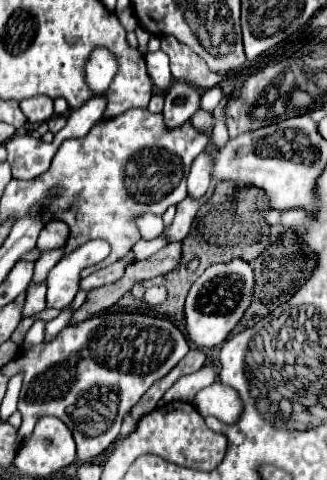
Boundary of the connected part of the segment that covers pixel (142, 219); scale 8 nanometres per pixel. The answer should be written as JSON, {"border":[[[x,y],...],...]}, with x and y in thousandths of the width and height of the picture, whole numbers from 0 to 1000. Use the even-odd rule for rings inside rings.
{"border":[[[474,446],[425,450],[419,454],[419,471],[425,471],[425,483],[431,483],[437,500],[468,500],[468,496],[480,496],[505,479],[492,450],[474,450]]]}

